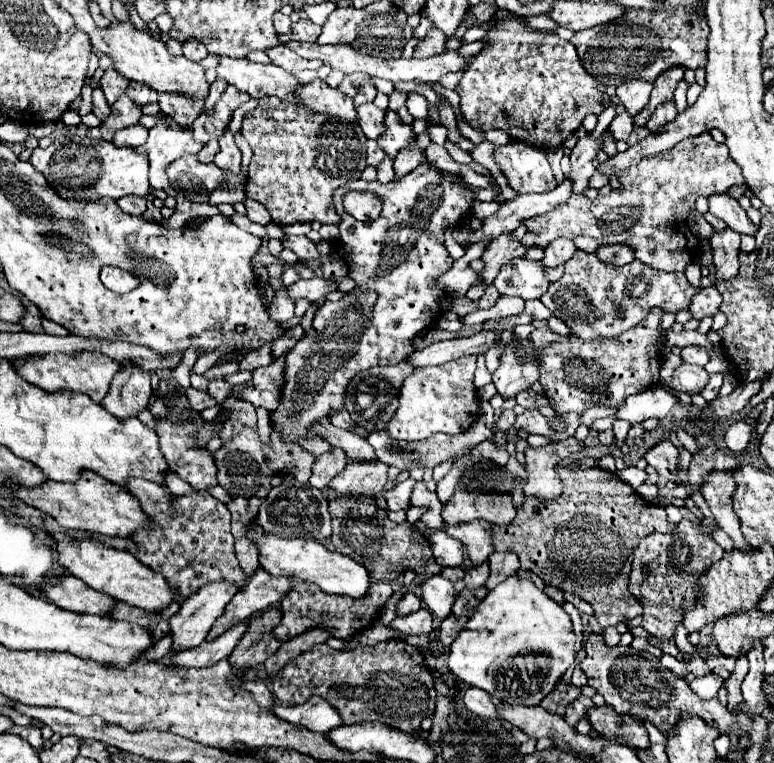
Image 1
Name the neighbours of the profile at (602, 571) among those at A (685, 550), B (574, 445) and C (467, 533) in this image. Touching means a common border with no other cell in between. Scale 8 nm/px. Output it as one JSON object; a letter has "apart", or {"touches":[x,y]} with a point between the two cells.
{"A":{"touches":[632,565]},"B":{"touches":[558,494]},"C":{"touches":[491,539]}}

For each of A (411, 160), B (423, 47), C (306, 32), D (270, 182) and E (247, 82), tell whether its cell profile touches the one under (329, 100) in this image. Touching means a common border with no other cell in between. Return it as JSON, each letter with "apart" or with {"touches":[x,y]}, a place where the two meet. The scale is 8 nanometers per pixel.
{"A":"apart","B":"apart","C":"apart","D":{"touches":[325,113]},"E":{"touches":[294,93]}}

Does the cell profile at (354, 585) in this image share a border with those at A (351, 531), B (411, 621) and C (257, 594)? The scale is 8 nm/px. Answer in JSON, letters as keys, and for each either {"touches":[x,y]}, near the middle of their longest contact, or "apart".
{"A":{"touches":[355,561]},"B":"apart","C":{"touches":[275,575]}}

